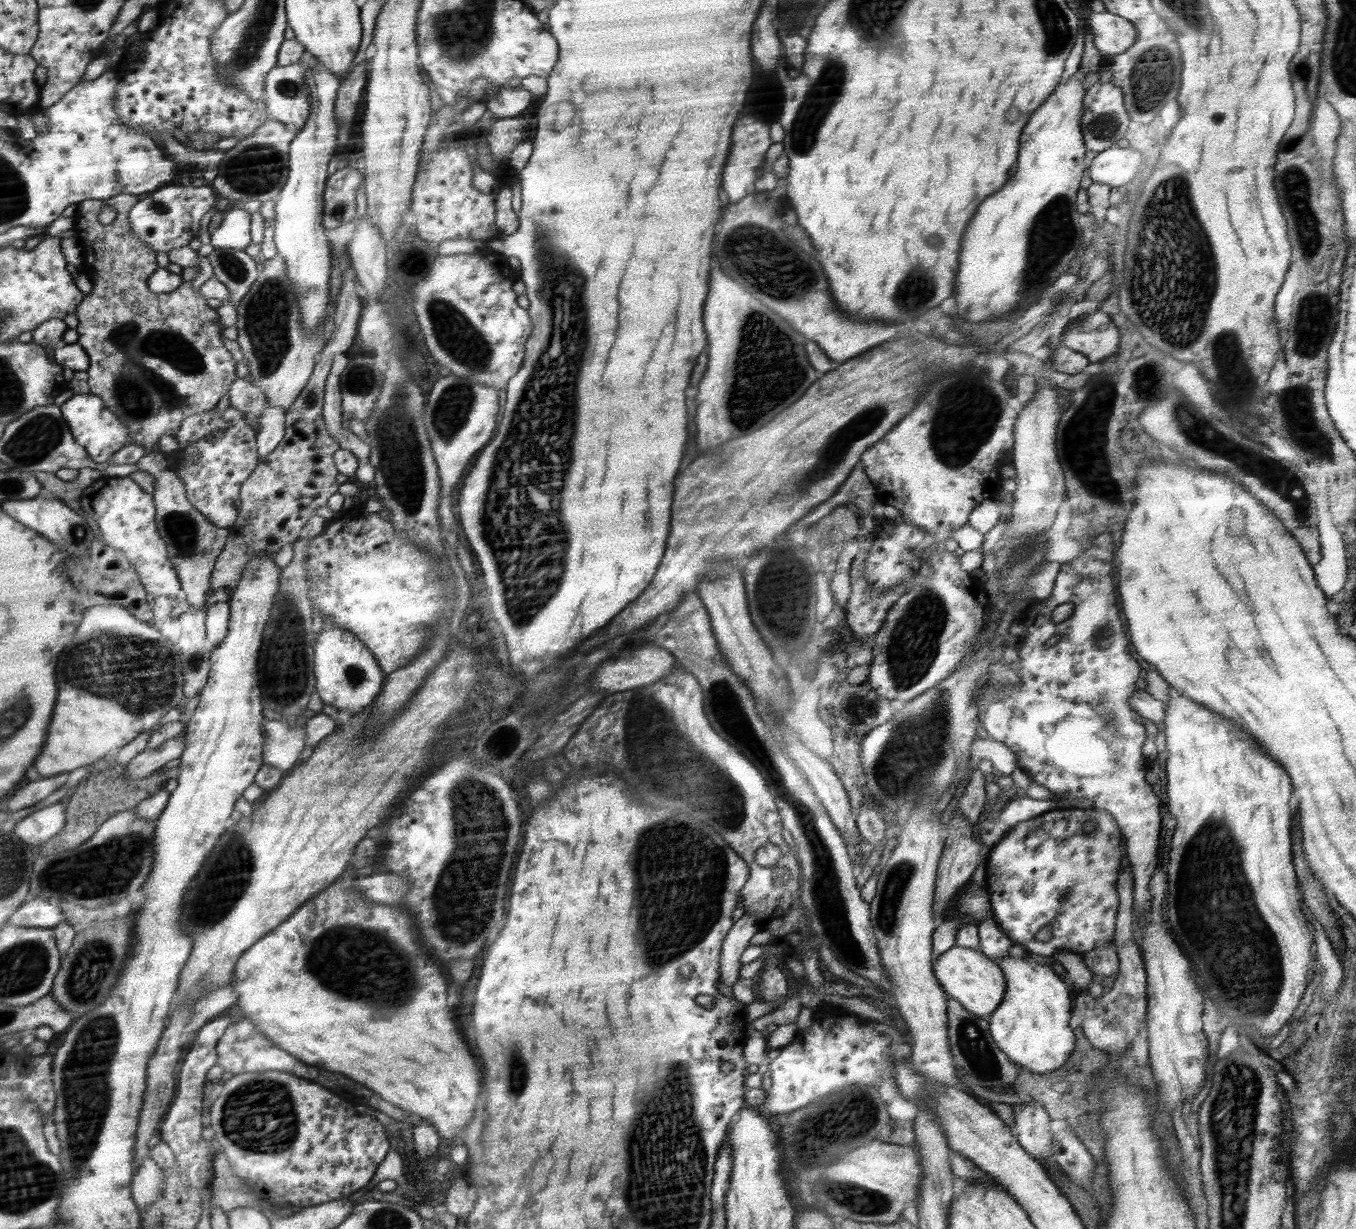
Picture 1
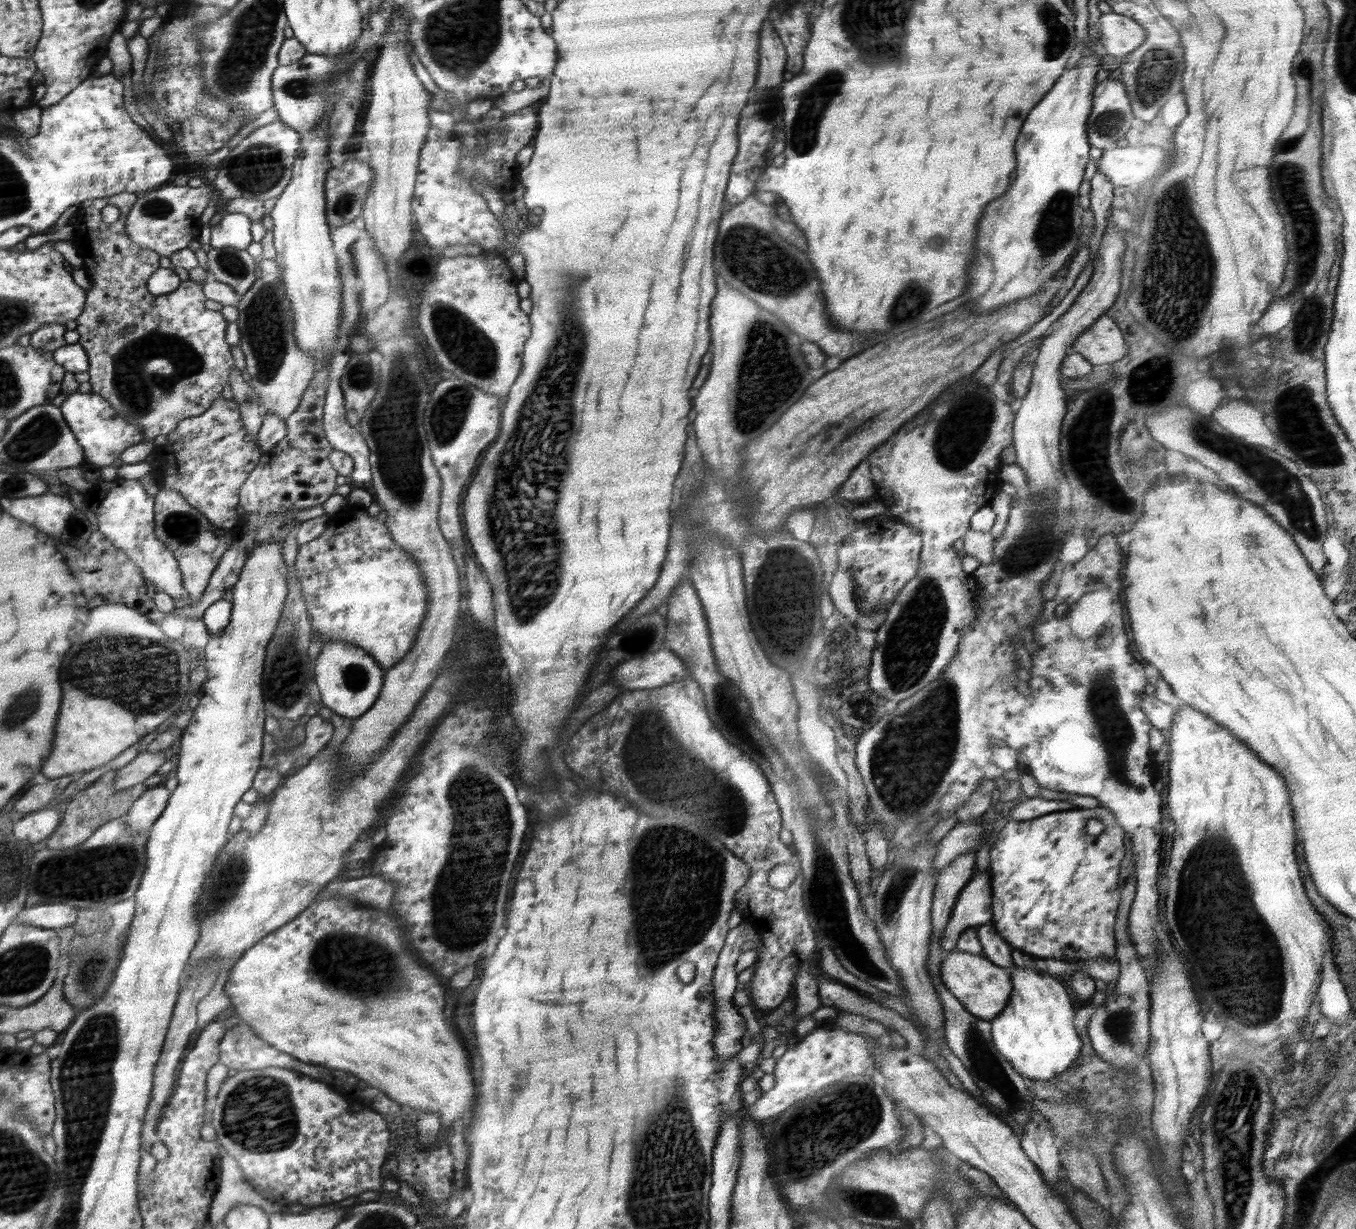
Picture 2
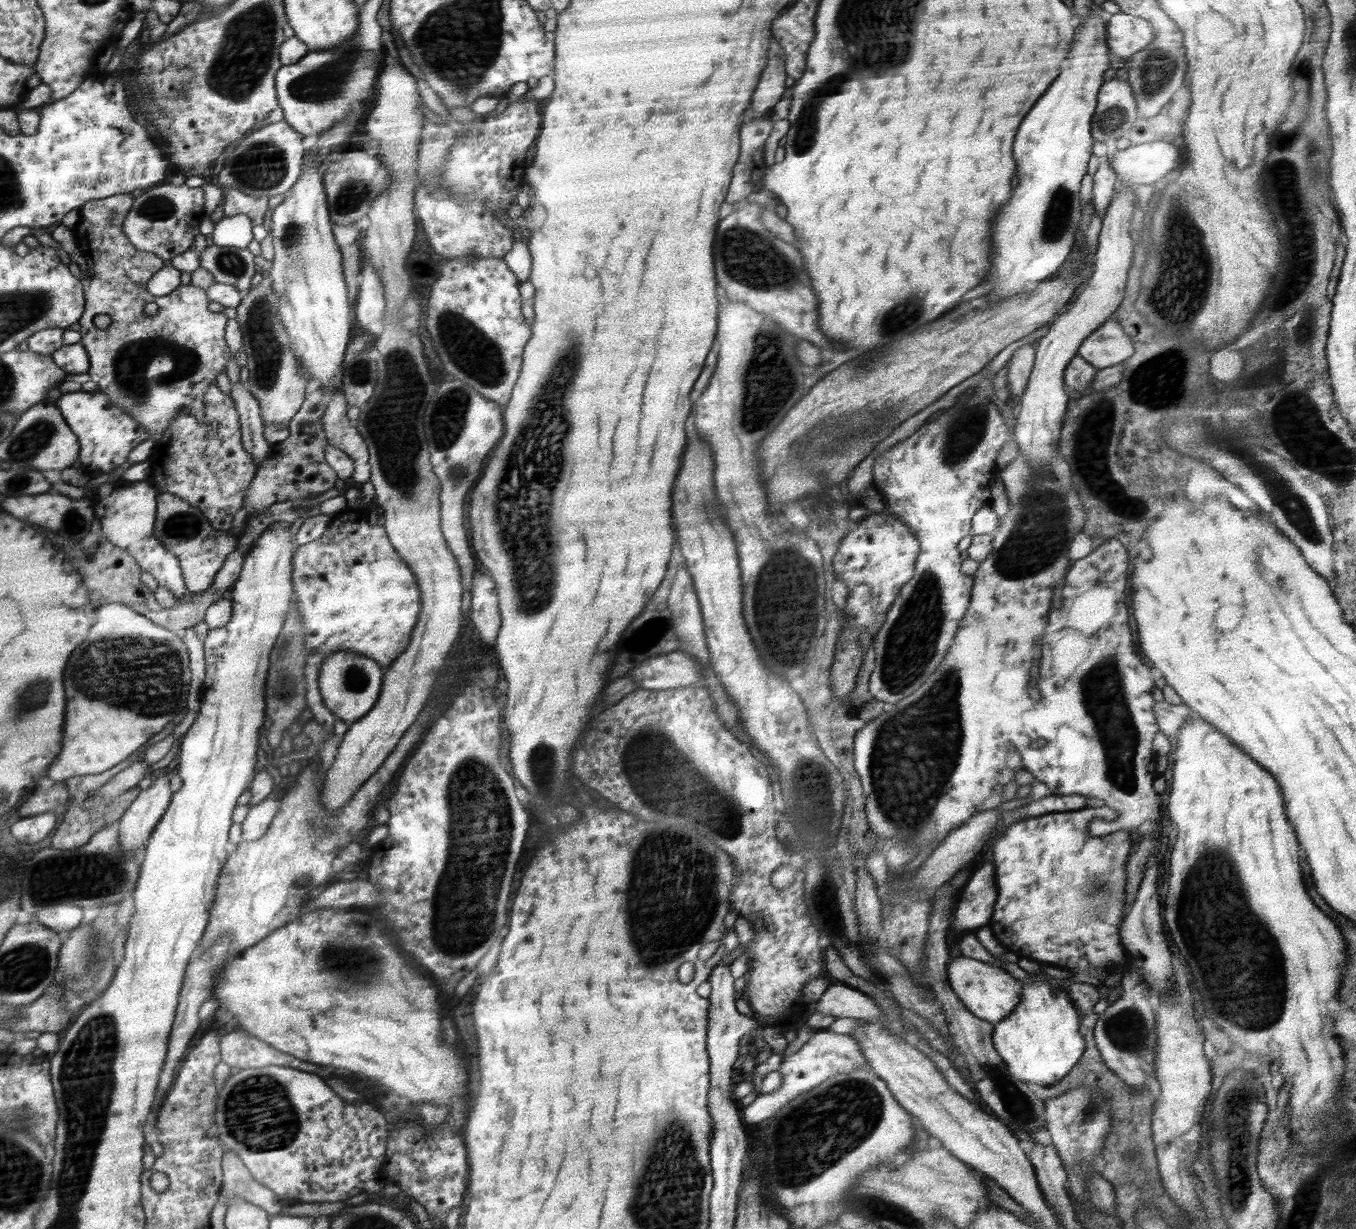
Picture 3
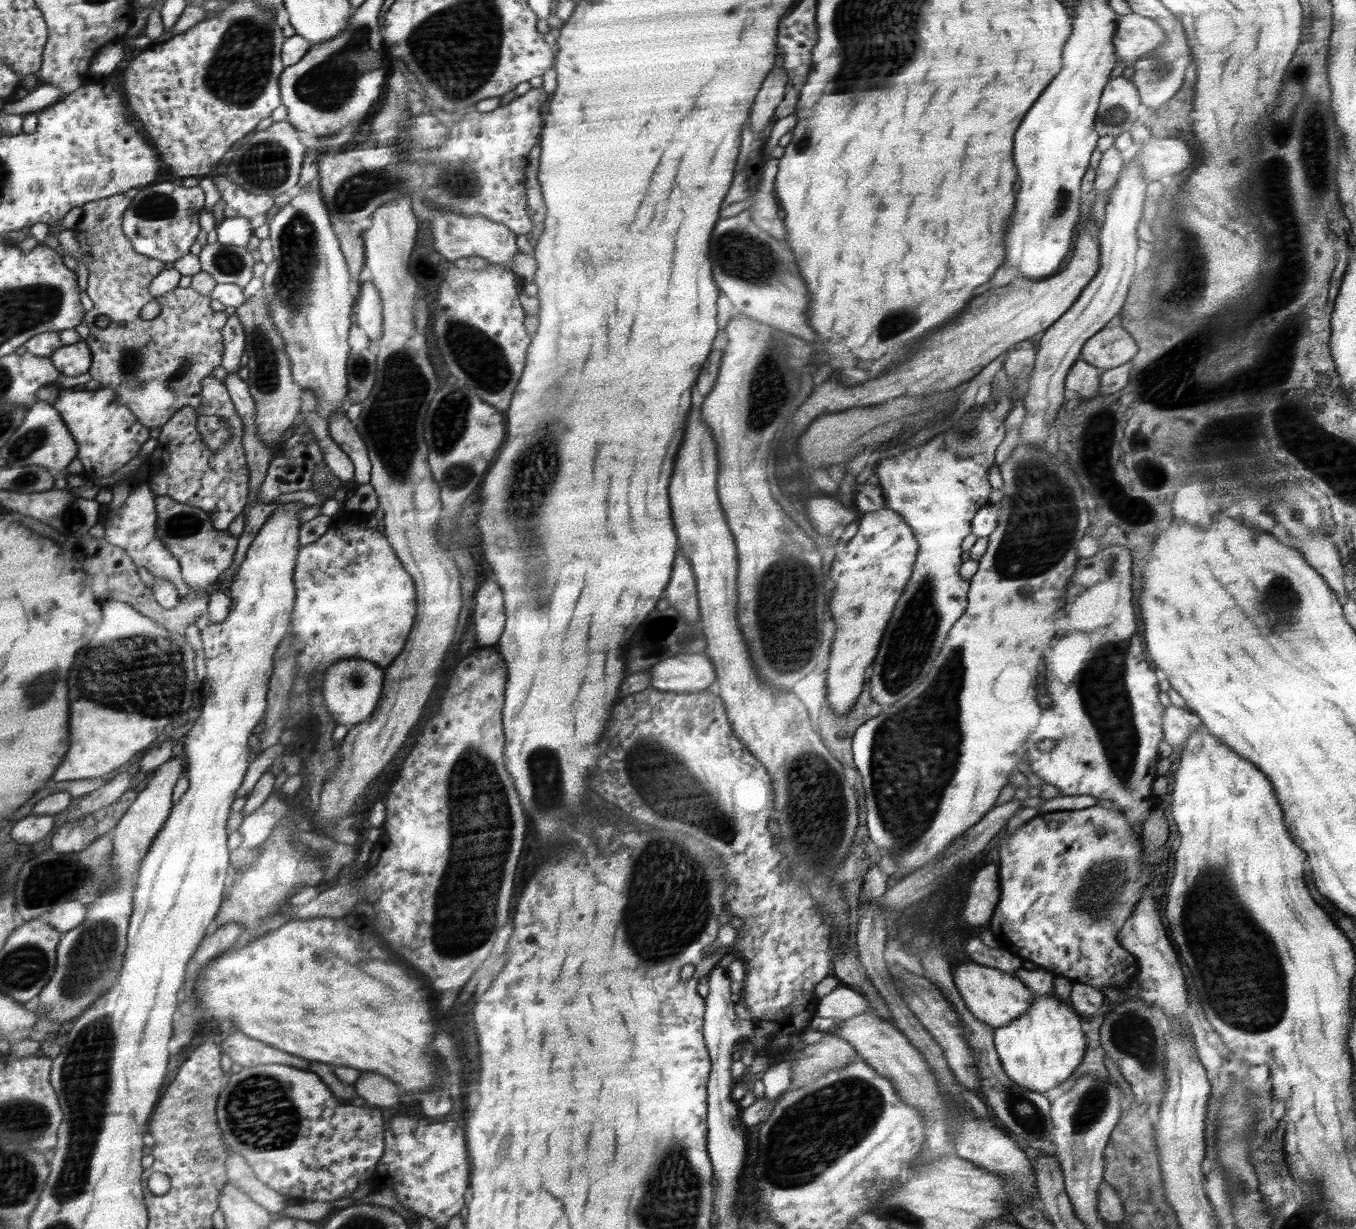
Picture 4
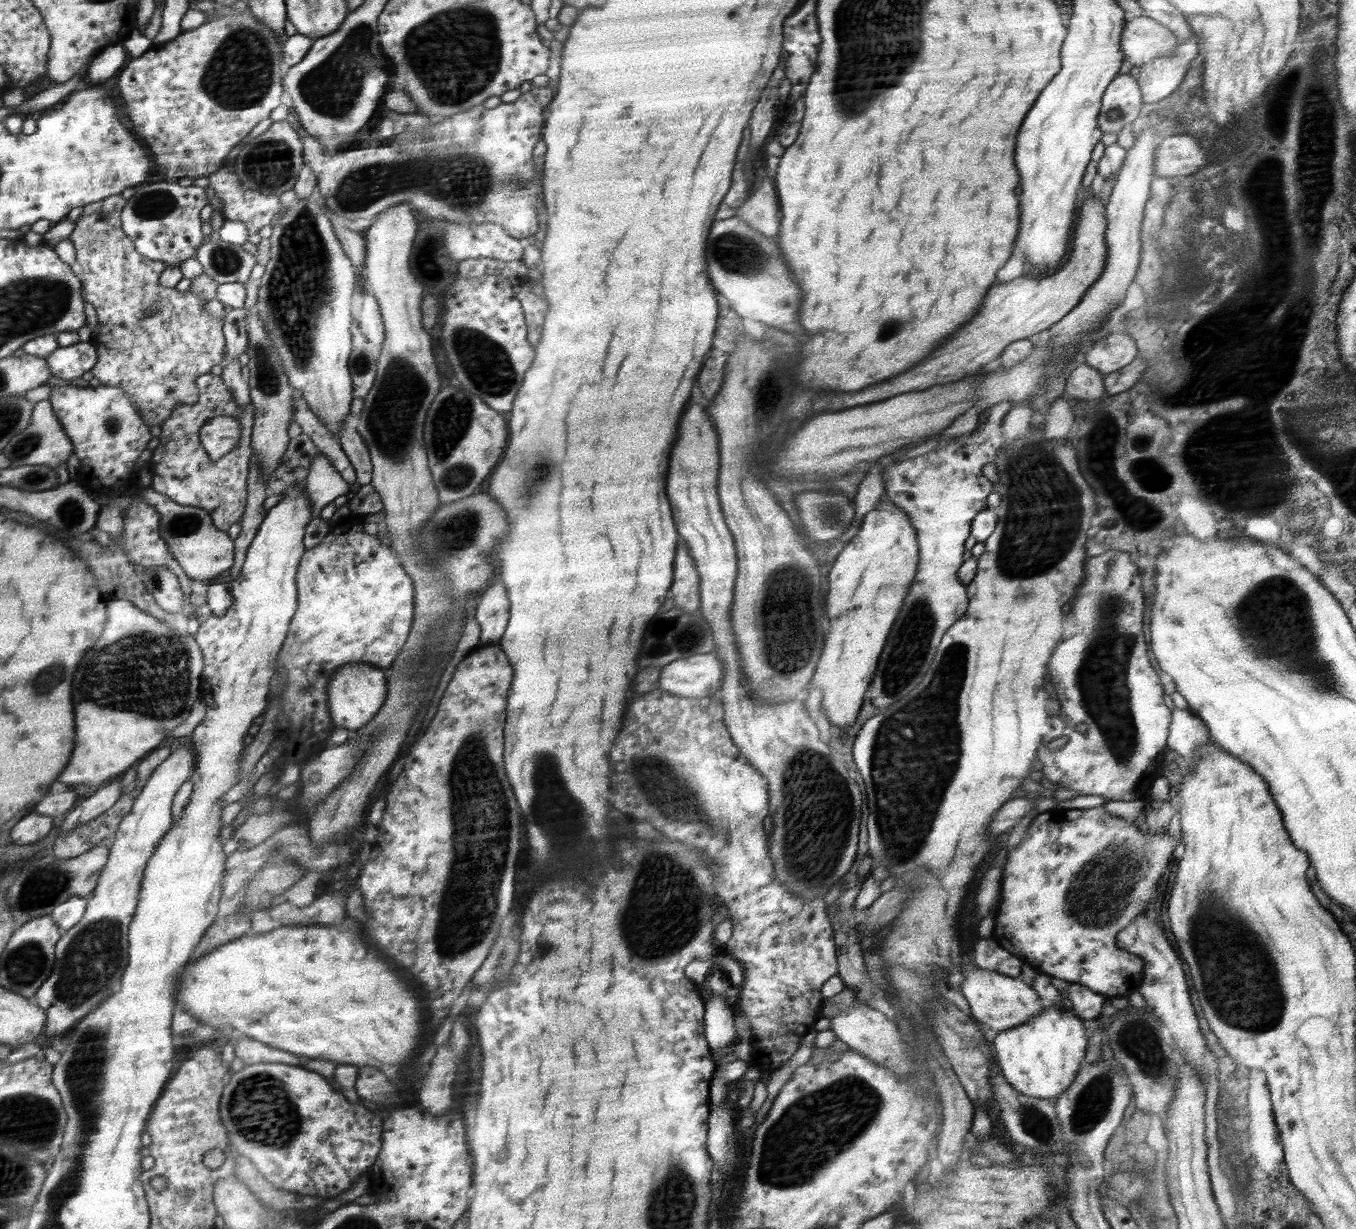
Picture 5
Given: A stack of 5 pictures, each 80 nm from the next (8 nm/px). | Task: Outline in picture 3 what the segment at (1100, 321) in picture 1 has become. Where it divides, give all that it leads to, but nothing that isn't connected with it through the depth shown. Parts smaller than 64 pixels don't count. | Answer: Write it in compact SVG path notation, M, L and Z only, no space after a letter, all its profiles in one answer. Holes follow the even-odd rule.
M1110 318L1082 341L1077 354L1097 369L1122 363L1135 353L1135 343L1129 334Z

